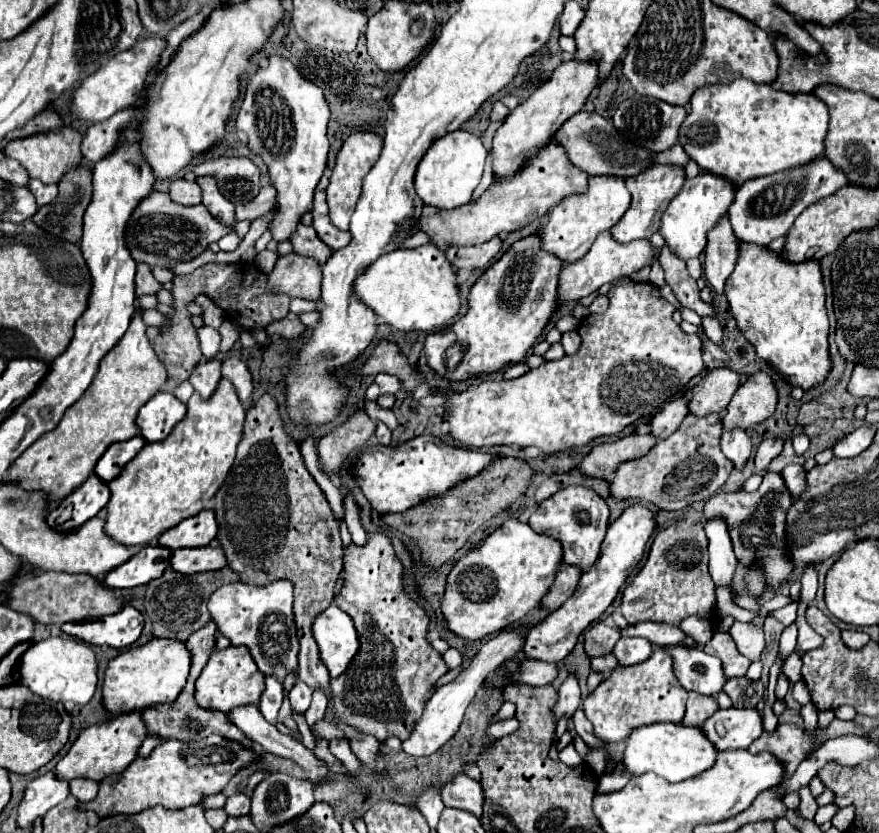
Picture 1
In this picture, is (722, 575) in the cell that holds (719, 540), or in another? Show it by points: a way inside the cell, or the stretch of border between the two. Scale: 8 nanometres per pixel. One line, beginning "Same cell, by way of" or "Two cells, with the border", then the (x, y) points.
Same cell, by way of (721, 558)

